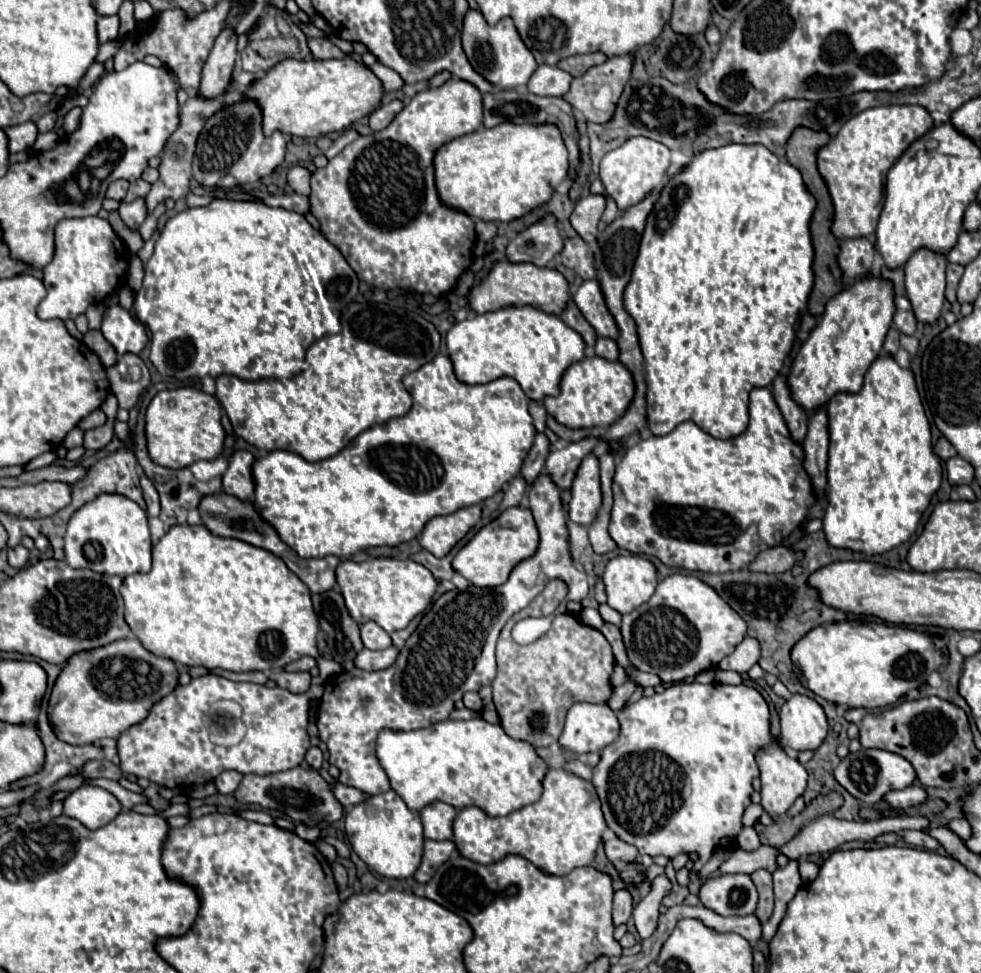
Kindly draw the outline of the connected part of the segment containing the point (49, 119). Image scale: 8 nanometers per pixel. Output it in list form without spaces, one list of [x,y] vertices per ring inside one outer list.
[[[49,112],[49,114],[45,114],[45,116],[41,116],[41,118],[37,120],[37,128],[39,128],[39,132],[55,130],[55,126],[57,126],[57,114],[55,114],[55,112]]]

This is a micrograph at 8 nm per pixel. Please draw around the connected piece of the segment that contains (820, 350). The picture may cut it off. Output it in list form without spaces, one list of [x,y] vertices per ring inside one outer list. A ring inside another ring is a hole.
[[[867,278],[835,294],[791,364],[787,376],[791,398],[809,414],[823,408],[839,392],[857,394],[865,372],[883,348],[893,312],[893,286],[883,278]]]

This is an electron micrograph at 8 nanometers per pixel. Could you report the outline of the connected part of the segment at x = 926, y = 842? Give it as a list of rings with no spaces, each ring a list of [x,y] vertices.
[[[905,830],[905,832],[899,832],[899,836],[901,836],[901,840],[905,840],[911,846],[917,846],[917,848],[927,848],[927,850],[937,850],[939,848],[937,840],[933,840],[927,832]]]

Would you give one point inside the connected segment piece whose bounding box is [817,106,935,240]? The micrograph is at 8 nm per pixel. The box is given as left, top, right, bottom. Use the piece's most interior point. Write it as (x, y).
(854, 164)

